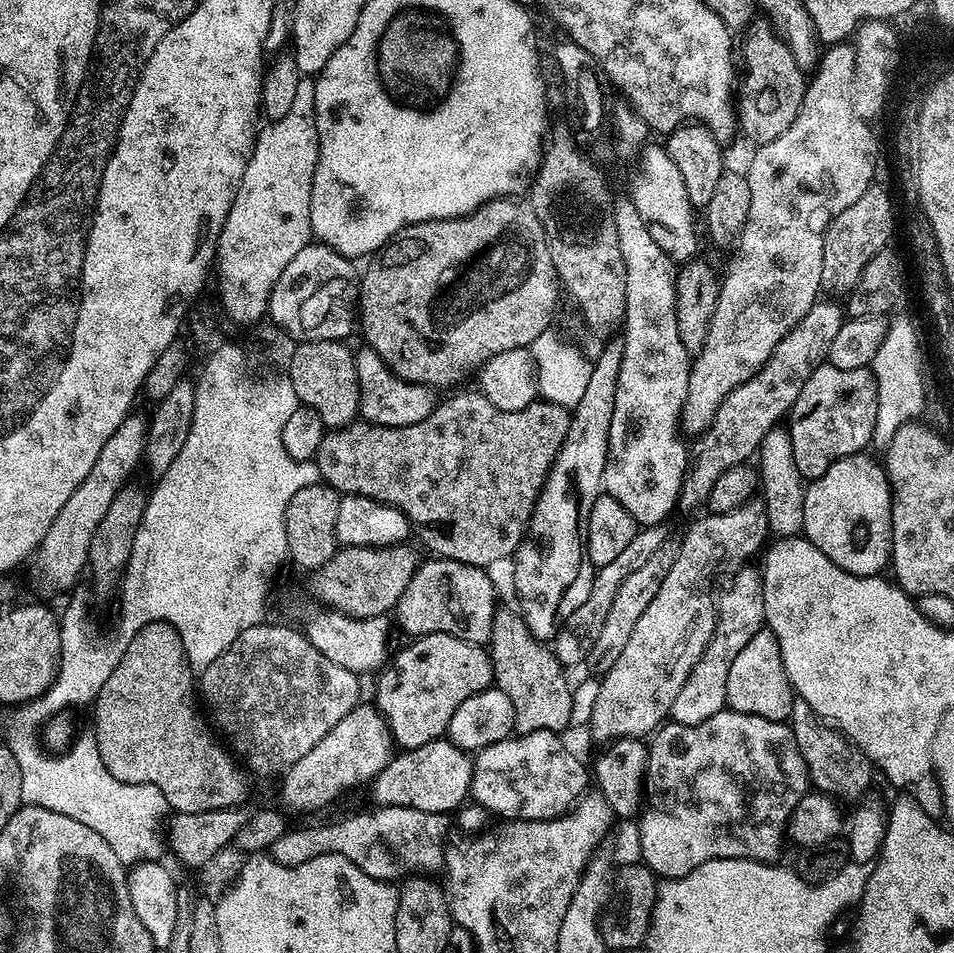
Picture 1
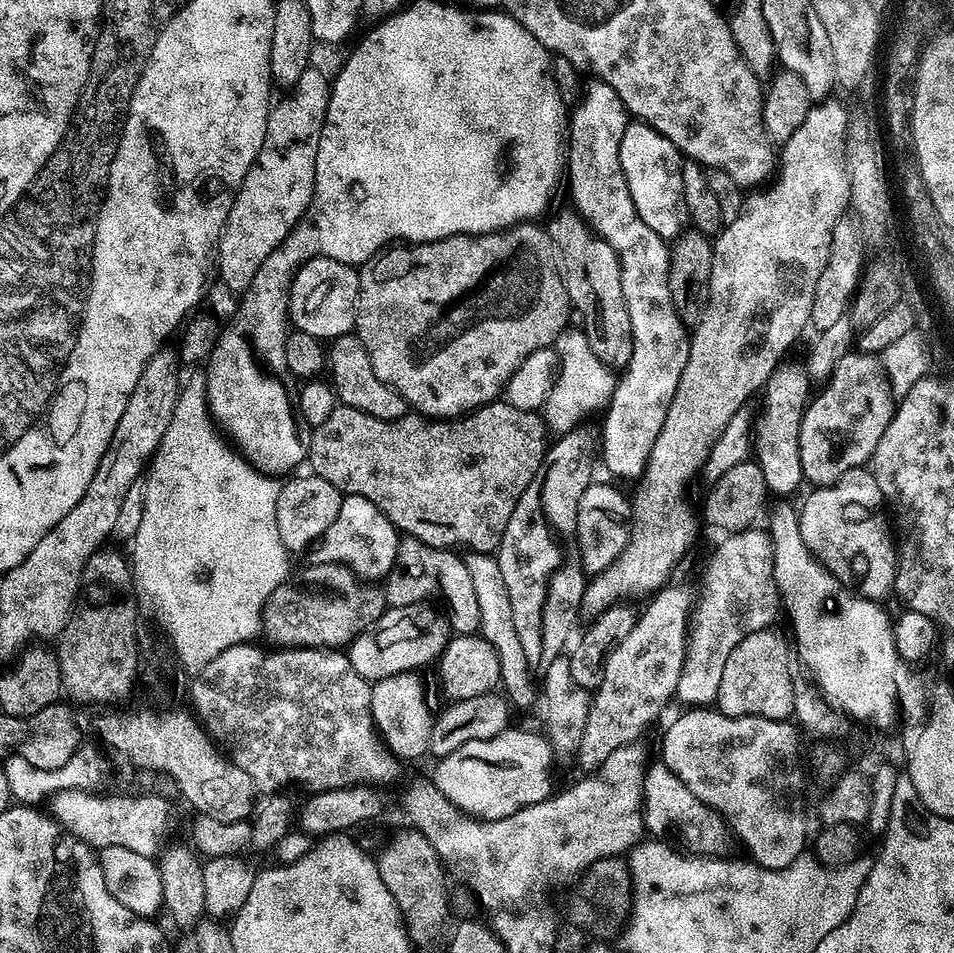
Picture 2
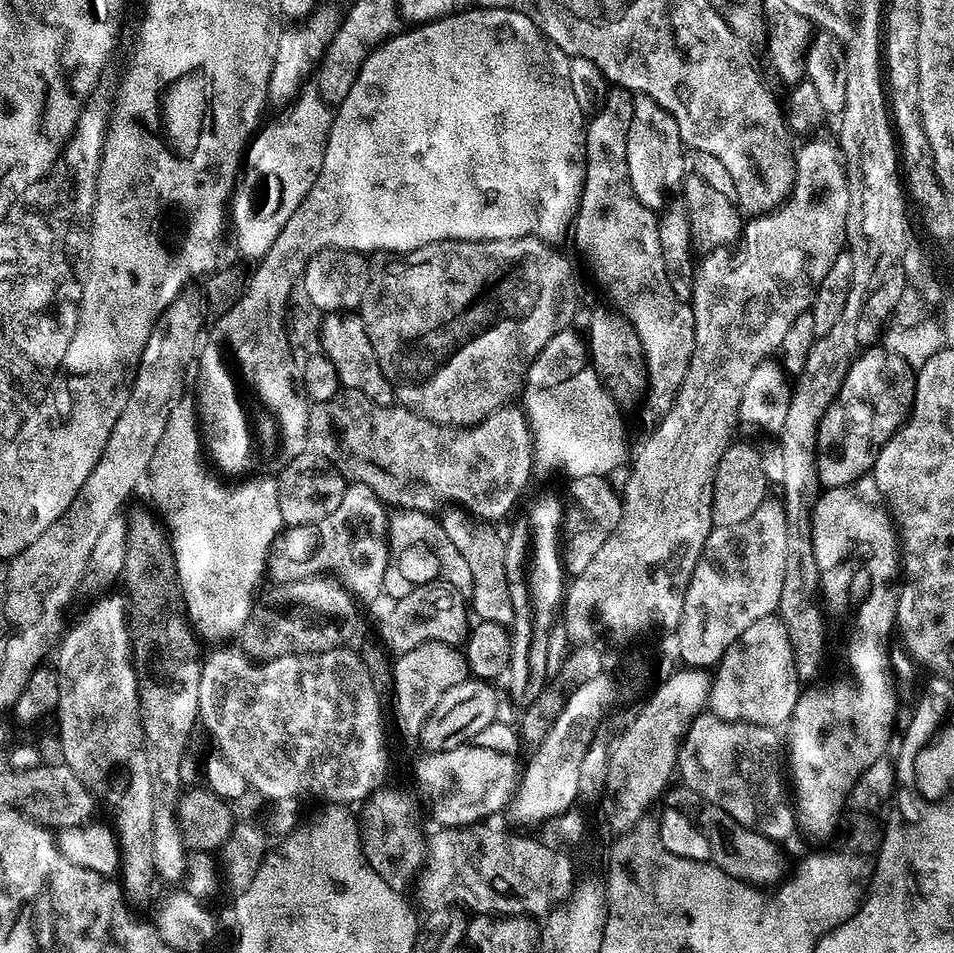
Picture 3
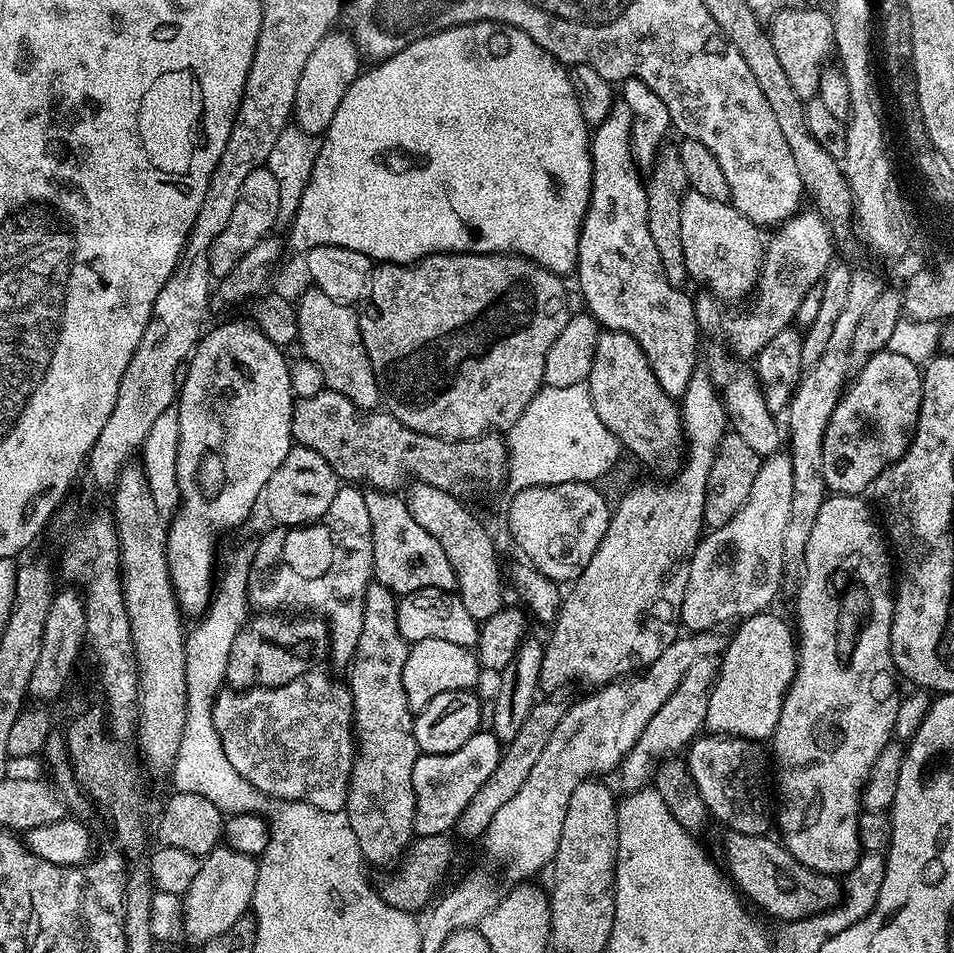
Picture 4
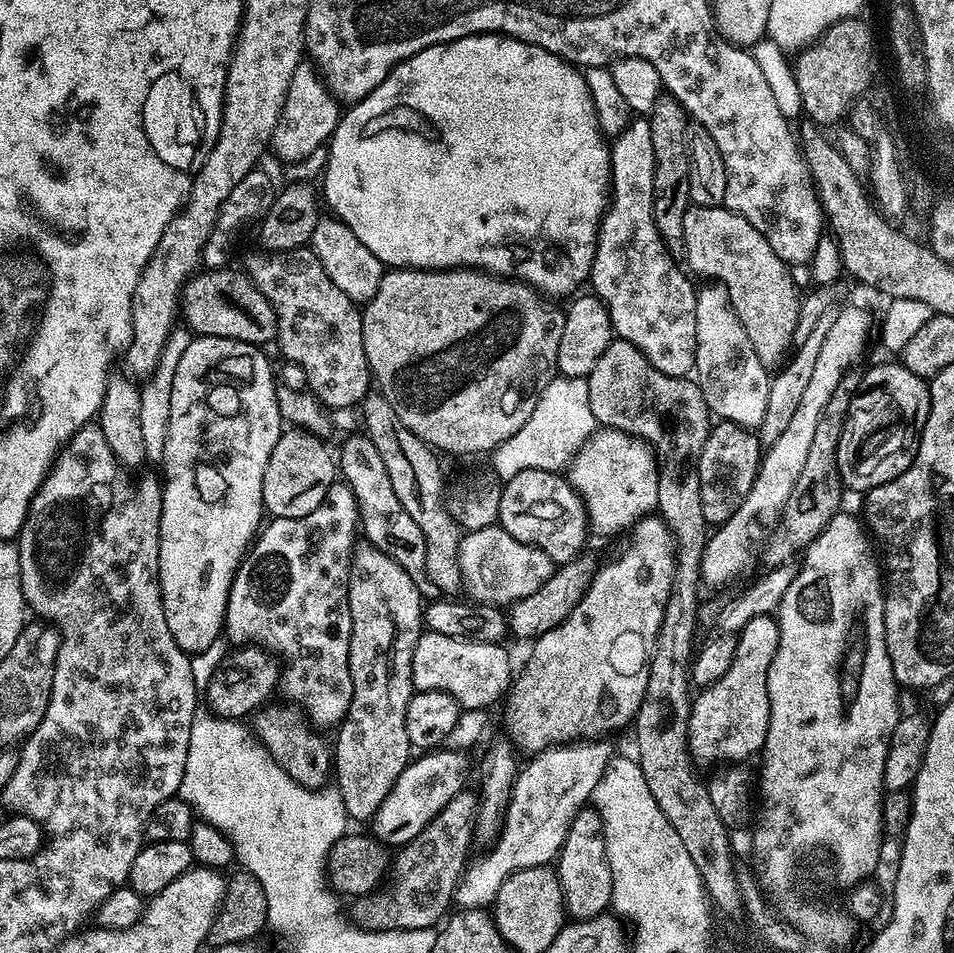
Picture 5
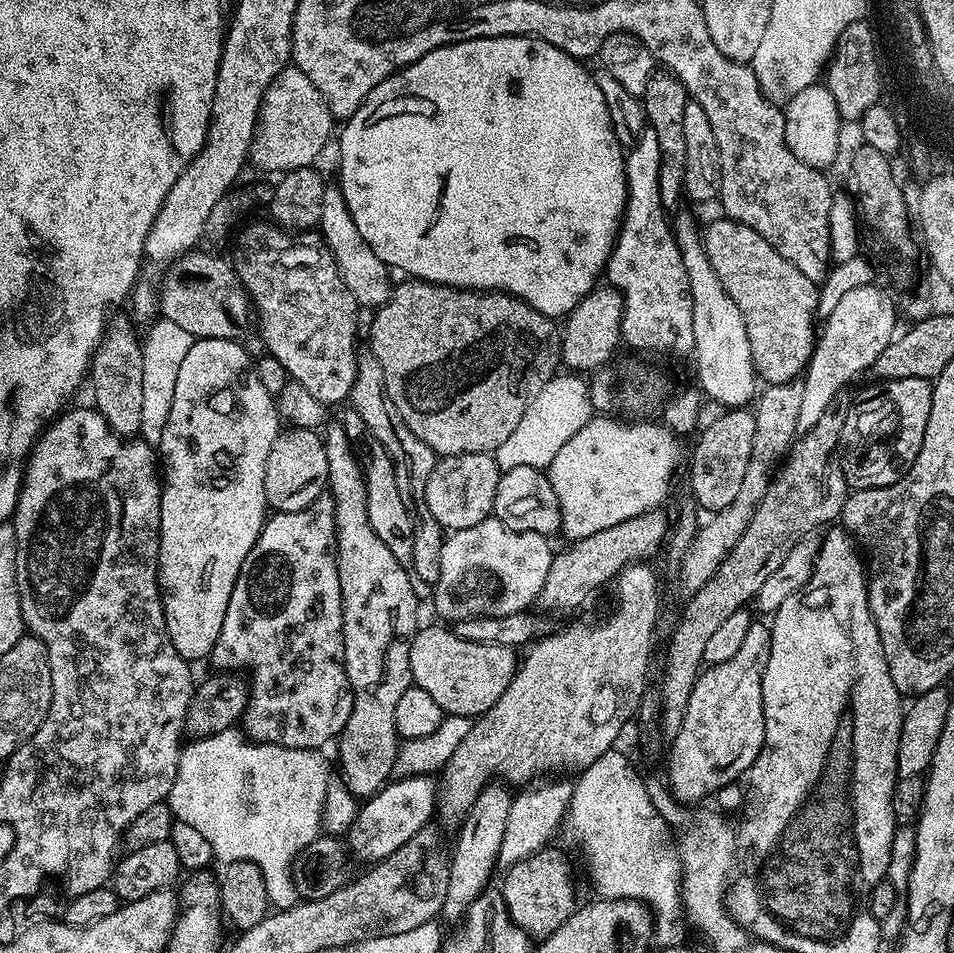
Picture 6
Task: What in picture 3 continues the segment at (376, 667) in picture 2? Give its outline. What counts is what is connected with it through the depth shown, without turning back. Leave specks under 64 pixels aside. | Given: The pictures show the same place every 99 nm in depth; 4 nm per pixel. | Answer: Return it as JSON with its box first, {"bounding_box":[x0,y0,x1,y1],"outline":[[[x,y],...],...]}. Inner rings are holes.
{"bounding_box":[380,582,470,657],"outline":[[[434,582],[413,587],[391,605],[392,613],[380,628],[380,640],[397,657],[413,652],[424,644],[459,645],[469,635],[470,623],[464,618],[460,604],[447,587],[438,588]]]}

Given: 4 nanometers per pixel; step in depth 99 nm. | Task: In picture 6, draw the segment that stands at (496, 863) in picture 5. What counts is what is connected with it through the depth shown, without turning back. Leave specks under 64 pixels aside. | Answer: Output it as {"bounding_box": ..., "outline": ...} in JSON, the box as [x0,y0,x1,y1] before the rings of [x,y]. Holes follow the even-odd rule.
{"bounding_box":[498,778,573,870],"outline":[[[556,778],[541,779],[535,786],[525,787],[513,795],[498,863],[501,869],[507,870],[519,860],[530,858],[540,849],[549,847],[551,840],[548,839],[555,834],[560,823],[565,823],[573,785],[552,779]]]}

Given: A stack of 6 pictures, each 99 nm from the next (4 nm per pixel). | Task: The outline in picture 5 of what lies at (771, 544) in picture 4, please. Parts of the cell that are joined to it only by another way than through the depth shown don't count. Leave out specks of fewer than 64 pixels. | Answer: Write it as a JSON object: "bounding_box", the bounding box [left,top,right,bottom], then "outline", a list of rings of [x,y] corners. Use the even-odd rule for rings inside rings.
{"bounding_box":[700,308,872,589],"outline":[[[844,308],[835,315],[834,326],[822,342],[822,351],[818,354],[810,383],[802,393],[794,418],[790,418],[786,430],[782,430],[782,434],[778,434],[778,438],[767,445],[760,461],[760,469],[754,478],[754,486],[750,486],[750,494],[746,494],[742,506],[738,506],[738,510],[734,510],[734,514],[708,537],[700,566],[700,582],[705,589],[728,588],[731,584],[738,583],[743,576],[753,575],[751,572],[756,560],[758,564],[758,545],[766,536],[766,528],[764,532],[760,525],[760,516],[776,518],[787,508],[790,494],[798,482],[798,474],[802,474],[802,466],[806,466],[806,454],[810,454],[818,418],[822,418],[822,409],[830,394],[834,394],[834,386],[842,382],[844,371],[859,361],[856,359],[864,352],[871,324],[872,320],[864,308]]]}

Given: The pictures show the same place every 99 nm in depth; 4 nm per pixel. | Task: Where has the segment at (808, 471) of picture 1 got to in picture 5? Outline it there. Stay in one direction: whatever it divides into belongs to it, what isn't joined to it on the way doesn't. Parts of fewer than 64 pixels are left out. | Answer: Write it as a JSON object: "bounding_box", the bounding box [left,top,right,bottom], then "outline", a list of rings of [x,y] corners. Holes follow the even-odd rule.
{"bounding_box":[836,362,930,494],"outline":[[[902,362],[896,364],[876,364],[865,371],[861,389],[850,402],[848,417],[842,430],[842,438],[838,438],[836,466],[840,471],[840,482],[845,489],[853,488],[859,494],[867,494],[870,489],[882,486],[898,474],[902,474],[914,462],[916,451],[920,445],[920,435],[926,426],[926,418],[930,414],[929,381],[918,374],[911,373]]]}

